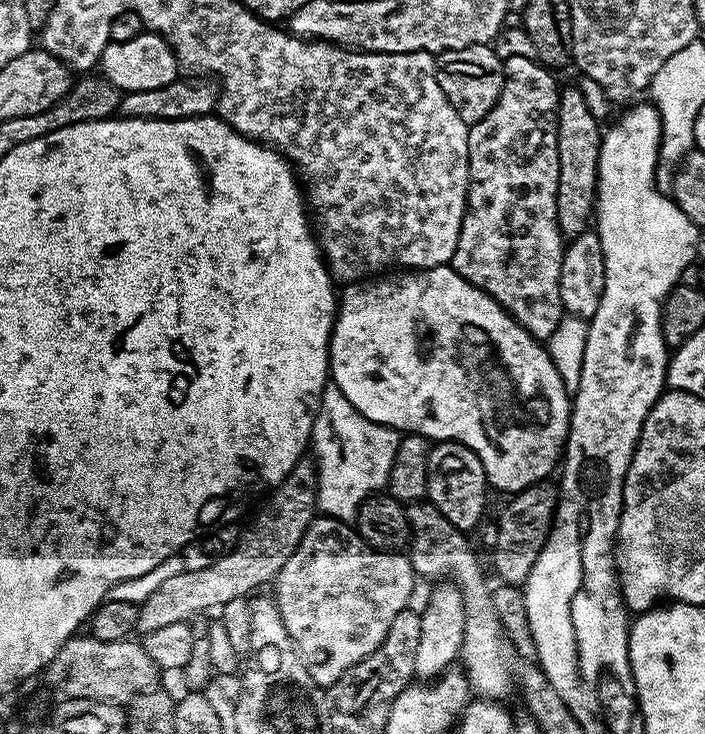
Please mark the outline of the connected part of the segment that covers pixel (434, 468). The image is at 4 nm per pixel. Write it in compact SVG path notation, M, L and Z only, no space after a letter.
M442 440L433 443L428 450L428 494L427 499L460 532L471 533L471 528L480 524L490 492L488 475L474 450L457 440Z

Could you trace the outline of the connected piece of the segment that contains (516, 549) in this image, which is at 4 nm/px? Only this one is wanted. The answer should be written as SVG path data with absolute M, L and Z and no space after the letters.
M541 482L524 488L511 497L500 516L500 529L496 532L496 554L492 560L496 563L496 572L505 584L523 585L528 579L538 554L548 541L548 532L552 528L552 518L556 515L558 488L555 483Z

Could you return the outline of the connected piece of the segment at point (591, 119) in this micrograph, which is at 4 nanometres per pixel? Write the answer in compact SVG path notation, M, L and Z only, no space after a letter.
M579 86L560 88L560 101L556 111L558 134L558 226L565 237L575 238L589 231L596 211L596 179L600 153L601 121L586 106Z

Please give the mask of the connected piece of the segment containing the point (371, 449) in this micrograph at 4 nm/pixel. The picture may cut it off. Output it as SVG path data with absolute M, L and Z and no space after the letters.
M325 384L310 441L311 451L316 451L314 459L320 474L316 487L317 509L336 520L355 521L361 504L387 485L400 442L401 437L395 428L370 422L370 418L350 406L346 394L342 394L337 384Z

